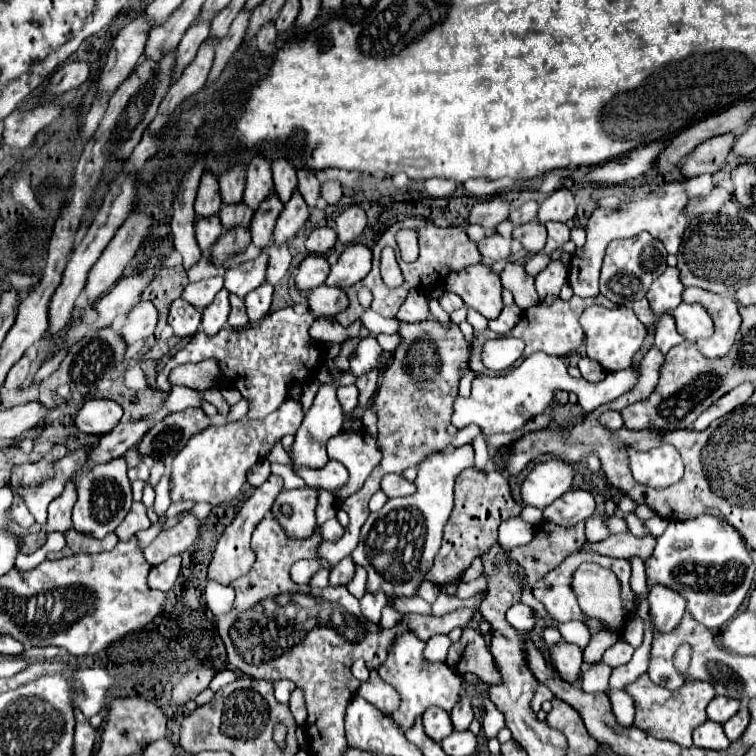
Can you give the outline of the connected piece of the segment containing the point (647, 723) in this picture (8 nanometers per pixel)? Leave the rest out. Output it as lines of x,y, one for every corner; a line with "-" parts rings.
641,674
635,682
627,684
625,690
635,698
637,712
635,712
633,724
637,728
645,730
647,734
655,738
677,742
679,746
685,746
685,748
693,746
691,732
707,720
705,708
715,696
713,686
709,686
709,682
703,682
703,680
691,680
689,684
683,684
679,690
667,690
651,682
647,674

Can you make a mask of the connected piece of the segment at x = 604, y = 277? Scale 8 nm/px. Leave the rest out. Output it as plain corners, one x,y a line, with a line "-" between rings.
641,232
635,238
627,240
617,240
609,244
609,250
603,260
601,268
601,280
599,280
599,290
603,296
607,296
615,304
625,304
625,302
635,302
645,298
651,282
665,272
667,268
667,250
665,246
653,238
647,232

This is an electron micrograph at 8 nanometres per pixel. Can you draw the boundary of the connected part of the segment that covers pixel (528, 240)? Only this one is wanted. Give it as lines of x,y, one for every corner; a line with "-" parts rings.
537,220
525,224
525,226
517,226
513,230
513,238
521,242
521,246
531,252
531,254
537,254
543,250
545,246
545,240
547,240
547,230
543,224
539,224

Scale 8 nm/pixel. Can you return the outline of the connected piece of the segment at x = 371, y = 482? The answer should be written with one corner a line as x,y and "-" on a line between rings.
427,320
427,322
417,322
417,324
403,324
399,334
403,336
403,342
393,352
391,364
385,368
381,386
373,400
373,408
379,420
377,422
379,426
377,446
383,454
383,460
373,470
373,474
367,478
365,486
359,492
351,494
347,500
343,500
341,508
349,512
349,520
351,520
343,538
339,538
337,542
325,540
319,546
319,556
329,560
331,566
335,566
339,560
349,556
353,548
357,546
359,530
369,516
369,508
367,508
369,498
381,488
379,482
385,474
391,474
391,472
401,474
405,468
421,464
433,452
469,444
473,442
477,434
481,434
477,426
461,428
459,436
447,434
447,426
451,424
451,414
453,414
453,402
459,390
459,378
470,371
469,348
465,344
465,338
459,326
445,330
437,320

